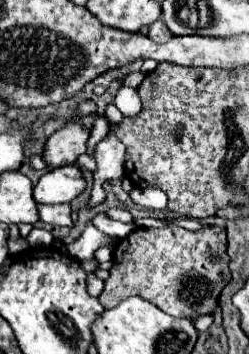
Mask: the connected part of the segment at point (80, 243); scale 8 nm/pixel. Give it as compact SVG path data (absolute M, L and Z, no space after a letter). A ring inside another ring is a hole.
M89 220L85 232L83 232L75 242L67 244L67 254L69 254L71 258L75 258L75 260L89 260L89 258L95 254L97 248L101 248L101 246L113 246L113 244L115 244L113 240L115 240L115 238L99 232L99 230L91 224L91 220Z

